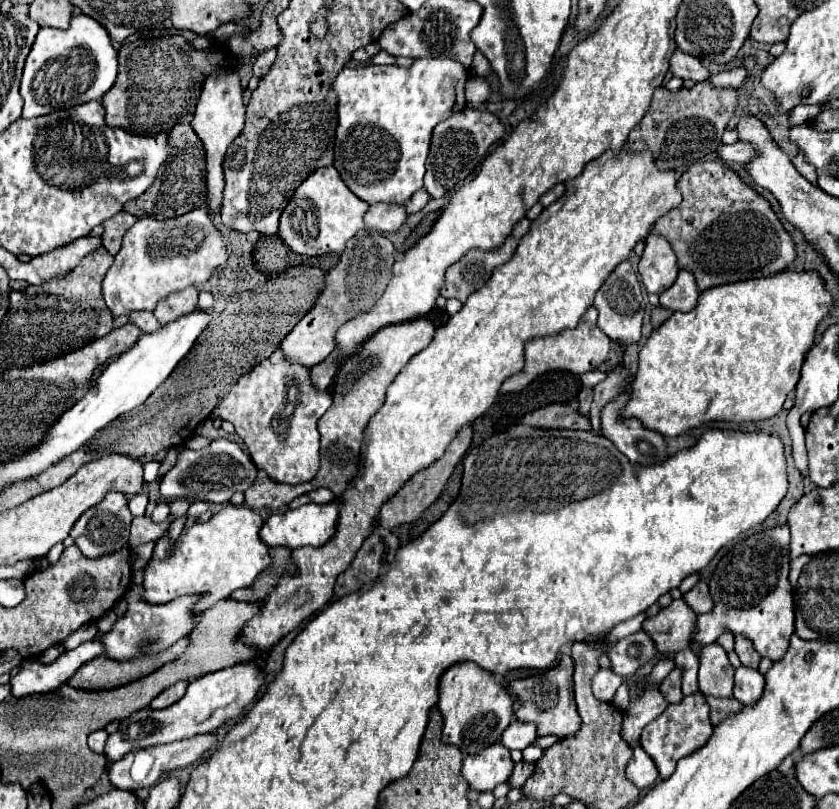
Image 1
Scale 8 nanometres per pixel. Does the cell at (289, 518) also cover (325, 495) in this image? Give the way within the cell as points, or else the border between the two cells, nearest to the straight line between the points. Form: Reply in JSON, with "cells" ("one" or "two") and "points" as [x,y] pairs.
{"cells":"two","points":[[289,508],[297,509],[302,505],[307,505],[310,503],[323,505],[326,503],[331,503],[333,500],[335,500]]}

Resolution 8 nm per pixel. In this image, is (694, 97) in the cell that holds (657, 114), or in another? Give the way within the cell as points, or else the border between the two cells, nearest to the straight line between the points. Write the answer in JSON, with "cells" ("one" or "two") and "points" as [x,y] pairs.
{"cells":"one","points":[[659,117]]}

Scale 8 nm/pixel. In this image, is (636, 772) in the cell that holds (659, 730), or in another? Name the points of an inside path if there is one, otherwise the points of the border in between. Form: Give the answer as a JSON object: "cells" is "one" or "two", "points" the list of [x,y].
{"cells":"two","points":[[640,744],[642,749],[654,760],[659,771],[659,780]]}

